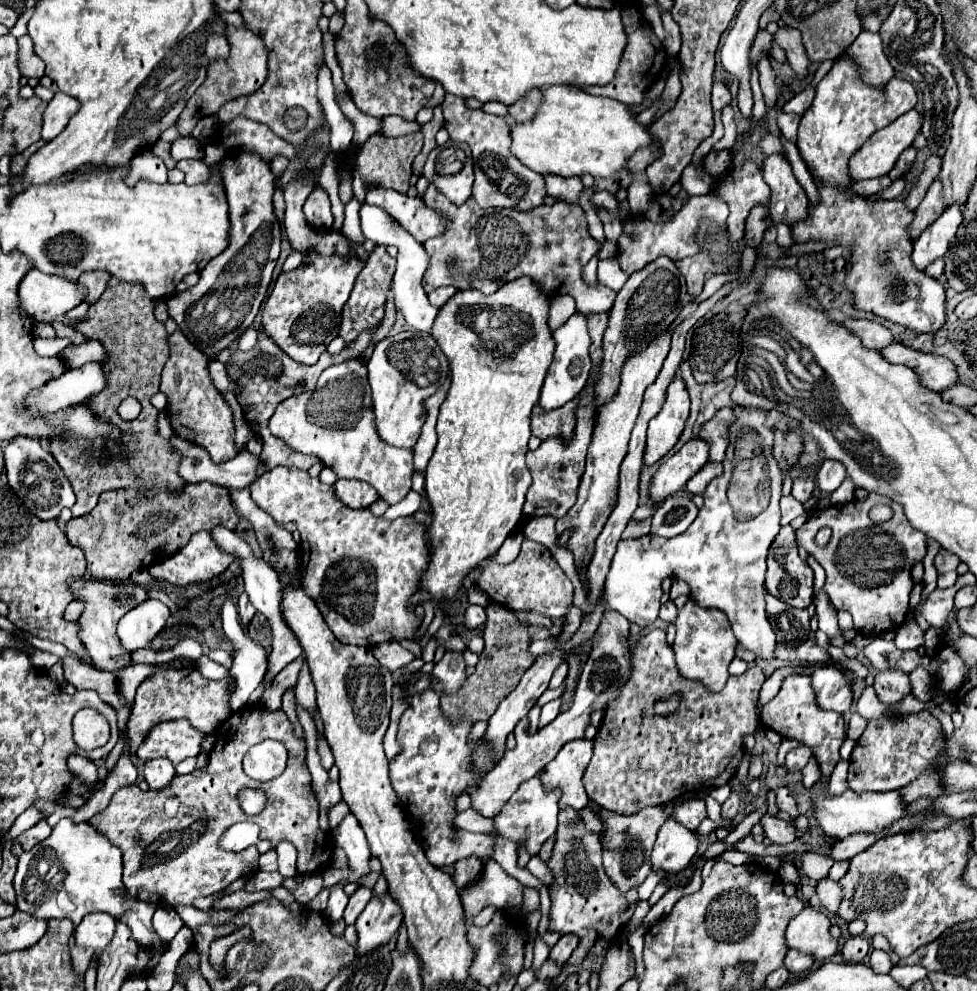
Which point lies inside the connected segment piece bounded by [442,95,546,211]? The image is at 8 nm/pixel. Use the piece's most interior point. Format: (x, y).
(501, 180)

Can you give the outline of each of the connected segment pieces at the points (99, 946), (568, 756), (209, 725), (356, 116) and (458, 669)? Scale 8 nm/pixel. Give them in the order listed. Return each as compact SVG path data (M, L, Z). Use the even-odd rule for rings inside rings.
M90 913L82 919L82 923L74 929L74 941L82 949L92 949L94 951L94 963L98 965L98 957L108 947L114 935L116 921L108 913Z
M576 739L566 743L560 753L544 767L538 775L544 783L544 789L562 789L560 807L572 805L574 809L584 809L588 805L588 797L582 787L582 775L592 757L592 741Z
M154 663L156 671L140 683L136 691L136 703L132 707L132 715L128 721L128 737L130 737L130 753L136 755L136 749L146 739L156 723L186 719L196 731L212 733L216 731L230 715L226 701L228 681L210 681L204 679L196 665L172 667L170 663Z
M338 97L338 101L340 101L342 113L354 123L354 129L356 129L356 131L354 131L352 145L350 145L348 151L358 151L358 149L362 147L362 143L364 143L370 135L374 135L374 133L378 133L378 131L382 129L382 119L362 113L362 111L352 103L352 99L348 99L348 97L344 97L344 99Z
M446 651L436 663L436 677L442 685L442 693L456 693L466 681L466 663L460 653Z

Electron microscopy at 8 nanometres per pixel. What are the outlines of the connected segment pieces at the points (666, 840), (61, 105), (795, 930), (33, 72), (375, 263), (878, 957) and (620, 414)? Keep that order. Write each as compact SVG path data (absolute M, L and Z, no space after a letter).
M666 819L666 823L658 831L658 839L650 855L652 869L682 871L690 865L692 857L696 855L696 849L696 833L688 831L682 823L676 823L676 819Z
M56 93L54 99L48 103L48 109L44 113L44 127L42 127L42 139L52 141L70 121L70 117L80 109L80 101L64 95L64 93Z
M804 907L786 927L786 945L812 955L818 963L828 961L838 951L838 941L830 935L830 921L824 913Z
M28 35L18 39L18 61L20 61L20 73L24 77L36 77L40 79L44 75L44 61L34 53L32 39Z
M376 245L376 249L368 255L364 269L360 271L356 285L350 293L350 299L344 305L342 311L342 325L340 325L340 335L346 339L346 343L350 343L352 339L356 339L356 335L368 327L374 327L382 317L384 317L384 307L382 301L386 301L386 295L390 291L390 283L392 283L392 275L394 275L394 267L396 267L396 259L392 259L386 251L384 245Z
M874 949L869 958L870 967L877 974L887 974L893 967L889 955L882 950Z
M662 333L646 349L632 353L628 357L628 363L622 369L622 383L620 383L618 393L598 413L598 421L596 421L596 427L594 427L594 437L592 437L592 443L588 447L586 471L584 471L580 491L578 491L578 501L568 511L566 517L556 521L556 531L558 533L564 531L564 529L570 529L570 527L574 529L572 537L568 541L568 549L576 557L576 567L584 567L586 563L590 563L592 553L594 553L594 541L600 535L608 515L612 513L612 509L616 505L614 499L616 499L616 493L618 493L618 469L620 469L620 463L622 463L622 459L626 455L630 431L632 431L632 427L636 423L644 389L656 379L656 375L658 375L658 371L662 367L662 361L668 355L668 349L670 349L670 335Z

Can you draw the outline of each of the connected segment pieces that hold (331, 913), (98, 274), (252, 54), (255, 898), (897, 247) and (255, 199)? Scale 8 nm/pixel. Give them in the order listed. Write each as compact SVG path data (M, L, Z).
M340 881L340 883L332 889L330 899L328 899L327 907L324 912L328 920L332 922L342 919L342 913L344 913L346 903L348 903L348 895L346 895L344 889L342 889L344 883L346 883L346 881Z
M94 271L94 273L86 273L82 275L82 279L78 279L78 285L86 289L86 297L84 297L84 303L94 303L106 289L106 283L108 283L110 275L104 271Z
M226 27L226 31L228 31L228 41L230 41L230 57L226 61L214 61L208 67L206 81L198 87L194 97L188 99L184 111L178 119L178 129L180 129L182 137L192 133L192 129L200 117L216 115L224 103L238 99L242 95L254 93L258 87L262 87L262 83L268 77L268 49L266 49L264 41L250 29Z
M238 890L230 895L225 895L222 899L215 902L212 909L238 909L242 910L248 905L272 897L268 890L255 893L248 893L245 890Z
M840 57L828 71L828 75L818 83L816 87L816 97L808 111L802 115L800 127L798 127L798 139L796 147L806 163L818 193L820 193L820 203L810 203L808 207L808 217L802 219L800 223L794 223L790 227L792 239L796 243L826 243L826 245L844 245L848 247L850 261L844 267L846 279L844 285L846 289L854 295L854 309L862 309L868 313L874 313L878 317L884 317L888 321L894 321L898 325L904 325L916 333L926 333L926 331L936 331L944 325L944 287L938 279L926 275L924 271L918 271L912 267L912 239L908 237L908 225L914 219L914 211L910 211L902 199L870 199L862 197L852 191L856 181L850 179L848 171L848 161L850 157L868 141L868 137L896 121L900 115L908 113L916 105L916 91L910 81L892 77L888 83L882 87L872 87L862 79L860 67L852 57Z
M236 153L222 161L222 177L230 207L228 247L210 259L200 281L168 299L168 313L174 317L182 333L210 359L216 361L218 353L228 349L252 325L258 315L260 303L272 279L280 255L280 223L274 215L274 175L270 165L258 155Z

